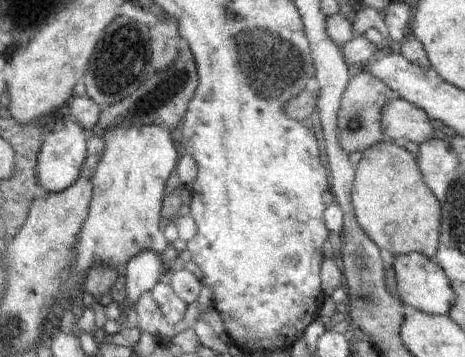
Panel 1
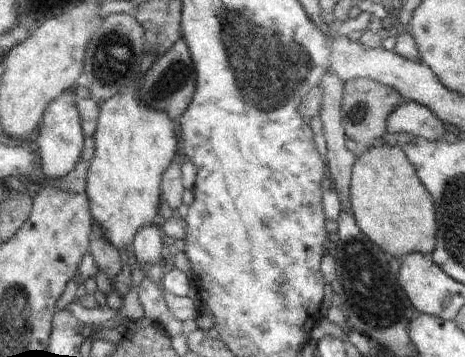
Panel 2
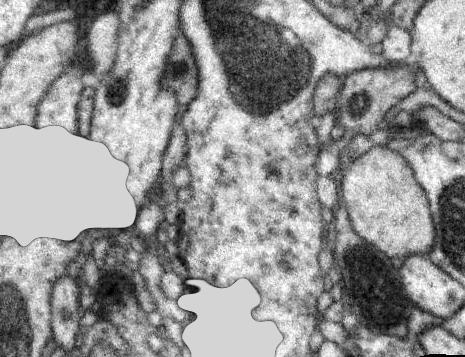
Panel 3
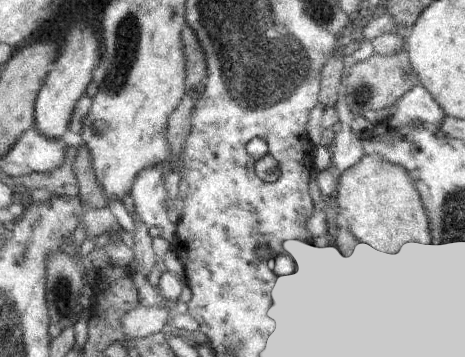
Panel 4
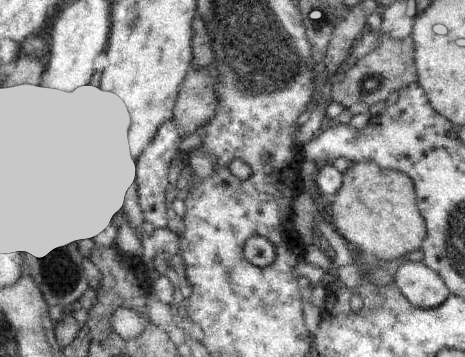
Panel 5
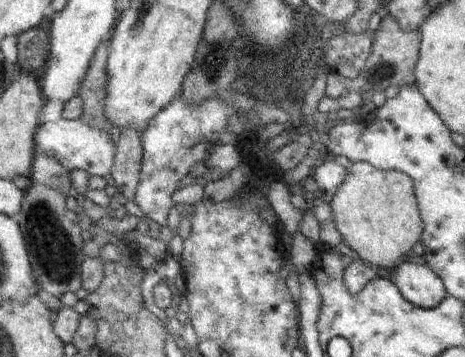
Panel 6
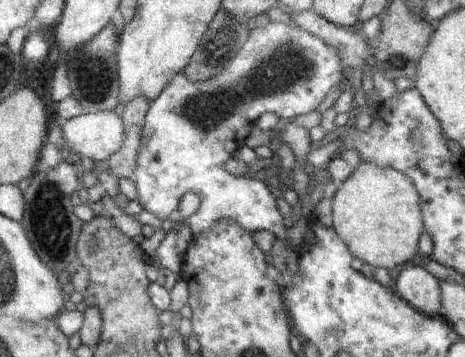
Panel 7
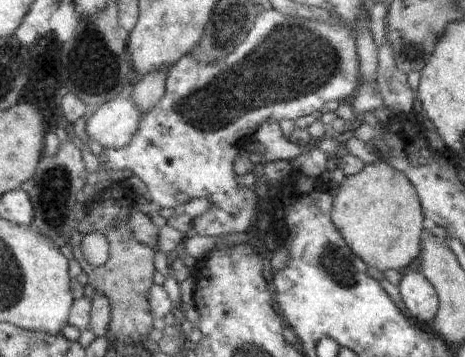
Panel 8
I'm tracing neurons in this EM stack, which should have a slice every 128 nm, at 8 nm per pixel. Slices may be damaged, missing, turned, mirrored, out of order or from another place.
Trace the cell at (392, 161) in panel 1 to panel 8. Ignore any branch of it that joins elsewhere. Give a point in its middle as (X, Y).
(378, 212)

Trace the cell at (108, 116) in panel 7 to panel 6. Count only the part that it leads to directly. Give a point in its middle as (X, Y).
(76, 144)

